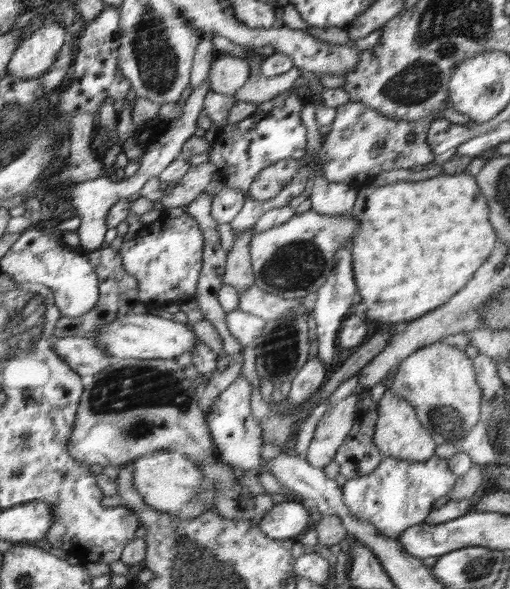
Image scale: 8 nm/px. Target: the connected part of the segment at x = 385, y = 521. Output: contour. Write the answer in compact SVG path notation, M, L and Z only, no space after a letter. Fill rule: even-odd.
M434 455L430 460L408 462L384 458L374 472L348 480L342 486L342 499L350 515L372 523L382 535L397 539L400 533L422 524L430 515L432 503L454 487L456 475L448 469L448 460Z

